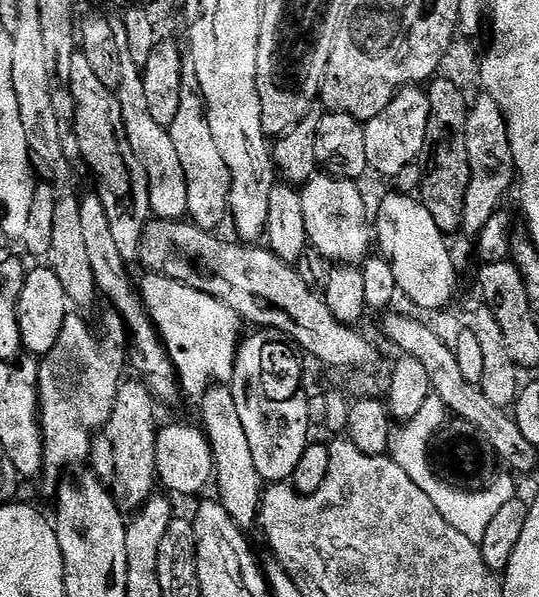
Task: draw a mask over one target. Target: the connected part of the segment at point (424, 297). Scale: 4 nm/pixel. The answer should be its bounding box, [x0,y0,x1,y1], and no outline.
[375,193,457,311]

